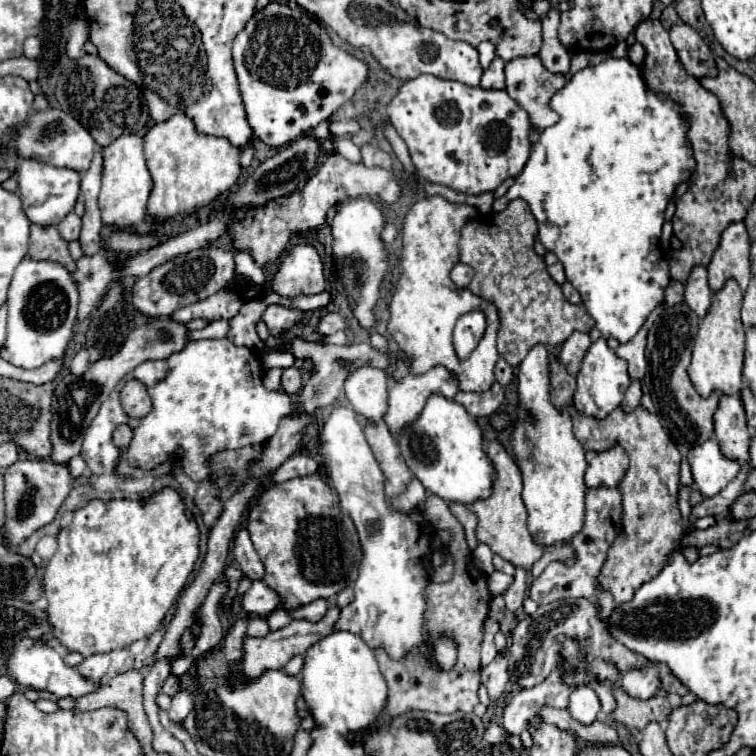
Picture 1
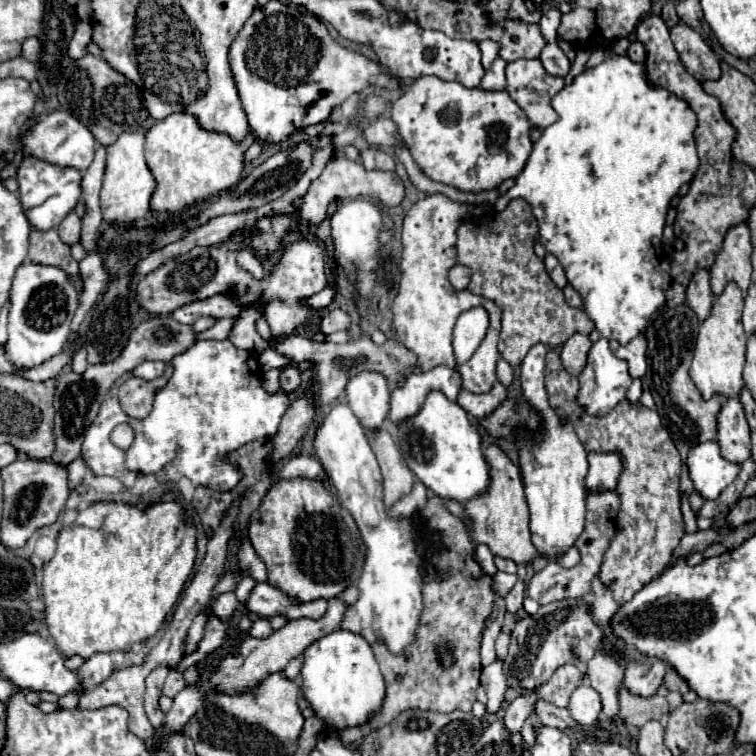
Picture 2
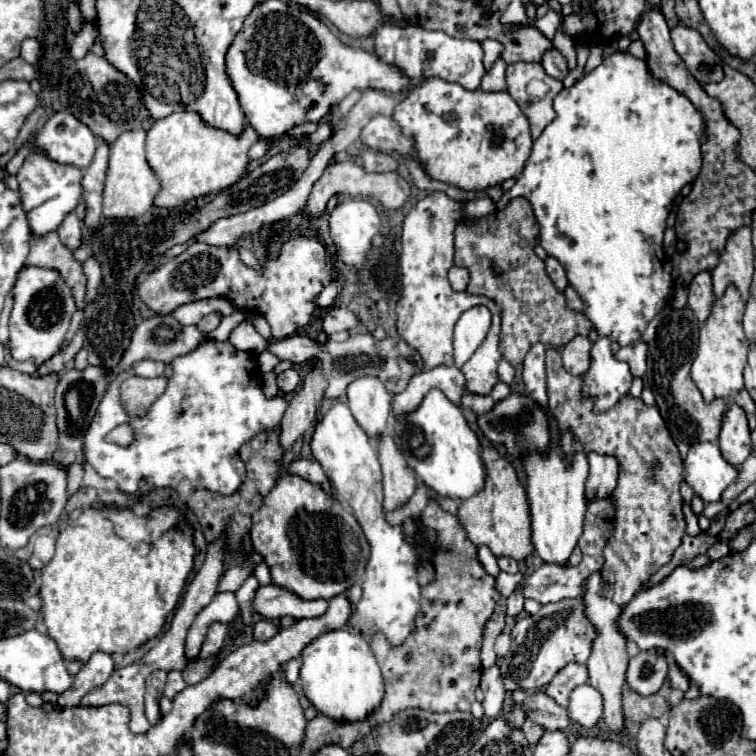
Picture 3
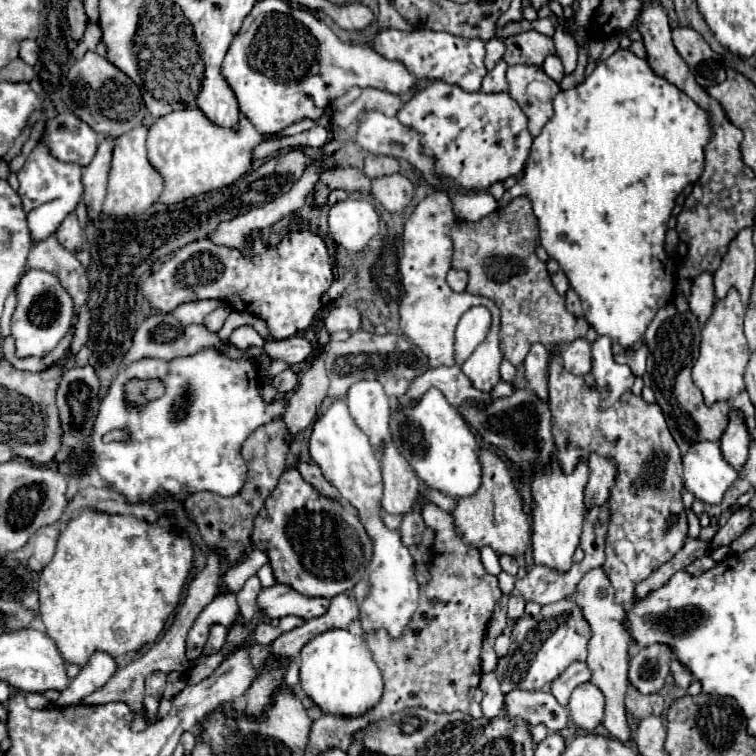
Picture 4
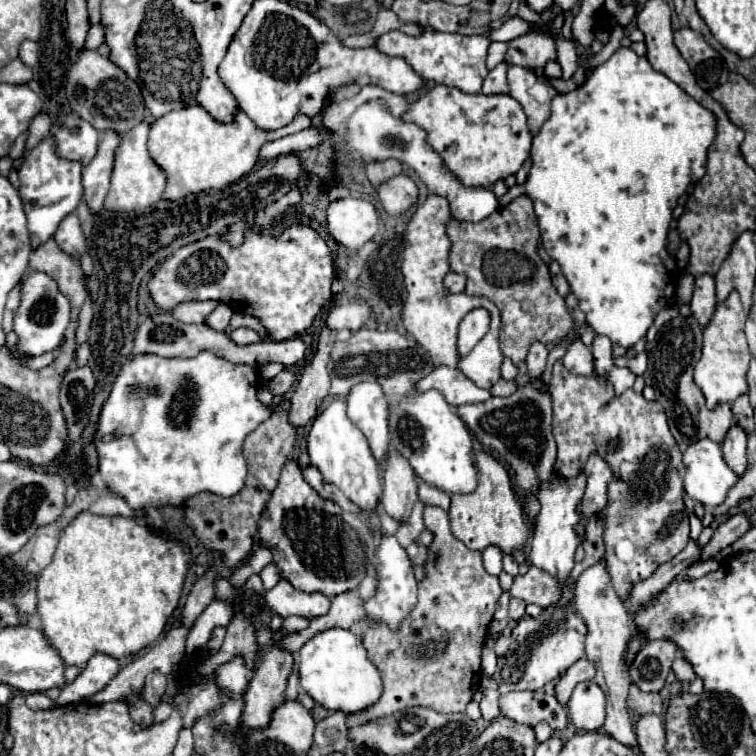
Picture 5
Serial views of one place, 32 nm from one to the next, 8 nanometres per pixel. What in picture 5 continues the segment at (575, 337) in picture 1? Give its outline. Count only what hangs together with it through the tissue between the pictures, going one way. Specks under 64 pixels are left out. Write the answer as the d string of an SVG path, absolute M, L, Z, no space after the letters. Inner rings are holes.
M580 338L574 340L574 342L568 346L568 350L566 350L562 362L564 362L564 366L566 366L572 374L590 376L590 374L594 372L592 352L590 352L590 348L588 348Z

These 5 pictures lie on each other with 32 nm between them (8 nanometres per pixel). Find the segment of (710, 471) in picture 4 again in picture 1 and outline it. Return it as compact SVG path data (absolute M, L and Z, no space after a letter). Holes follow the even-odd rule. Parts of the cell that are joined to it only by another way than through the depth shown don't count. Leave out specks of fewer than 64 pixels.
M710 438L708 442L694 446L688 452L688 462L692 468L694 486L702 492L704 498L716 496L722 488L726 488L728 482L736 478L736 474L742 468L740 462L722 456L716 438Z

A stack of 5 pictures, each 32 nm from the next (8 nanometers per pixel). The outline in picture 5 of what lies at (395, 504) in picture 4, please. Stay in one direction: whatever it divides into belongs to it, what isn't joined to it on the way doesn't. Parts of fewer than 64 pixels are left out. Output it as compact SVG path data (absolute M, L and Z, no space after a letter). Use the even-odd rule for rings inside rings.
M394 448L388 450L384 458L384 496L382 506L384 510L396 518L406 520L410 516L412 506L418 502L418 482L412 466L402 454L396 454Z

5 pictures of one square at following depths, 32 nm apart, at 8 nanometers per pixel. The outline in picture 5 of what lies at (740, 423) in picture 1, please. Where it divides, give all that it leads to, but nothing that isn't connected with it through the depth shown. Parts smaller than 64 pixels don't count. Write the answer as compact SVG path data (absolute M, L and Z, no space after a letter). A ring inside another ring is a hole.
M736 422L730 426L724 442L722 442L722 452L726 464L740 476L746 470L746 444L748 444L748 434L736 426Z

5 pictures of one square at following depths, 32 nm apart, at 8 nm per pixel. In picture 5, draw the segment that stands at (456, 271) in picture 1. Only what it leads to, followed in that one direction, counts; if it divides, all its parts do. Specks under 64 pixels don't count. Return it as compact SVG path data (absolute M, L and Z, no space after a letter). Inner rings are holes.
M448 272L448 274L446 274L446 278L444 278L444 286L446 286L450 292L464 292L466 278L464 278L464 274Z

